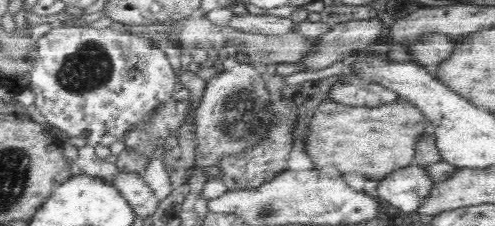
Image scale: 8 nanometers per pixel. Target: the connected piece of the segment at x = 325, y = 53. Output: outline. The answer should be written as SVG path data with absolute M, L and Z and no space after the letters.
M380 17L370 19L356 19L335 25L330 31L320 35L318 47L312 51L312 55L300 65L307 69L324 69L335 61L346 61L346 57L358 48L368 45L375 38L382 35L382 31L388 29L388 23Z

